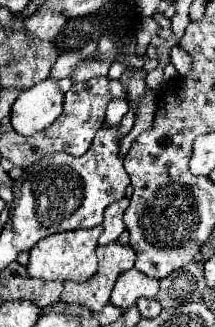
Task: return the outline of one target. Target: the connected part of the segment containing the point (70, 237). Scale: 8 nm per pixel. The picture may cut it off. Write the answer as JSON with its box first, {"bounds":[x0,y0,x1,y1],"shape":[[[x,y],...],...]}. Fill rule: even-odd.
{"bounds":[27,226,101,282],"shape":[[[101,226],[95,228],[79,228],[71,232],[59,232],[51,234],[43,240],[39,240],[31,250],[29,250],[29,264],[27,272],[33,278],[43,278],[43,280],[73,280],[73,282],[85,282],[97,272],[97,238],[101,234]]]}

